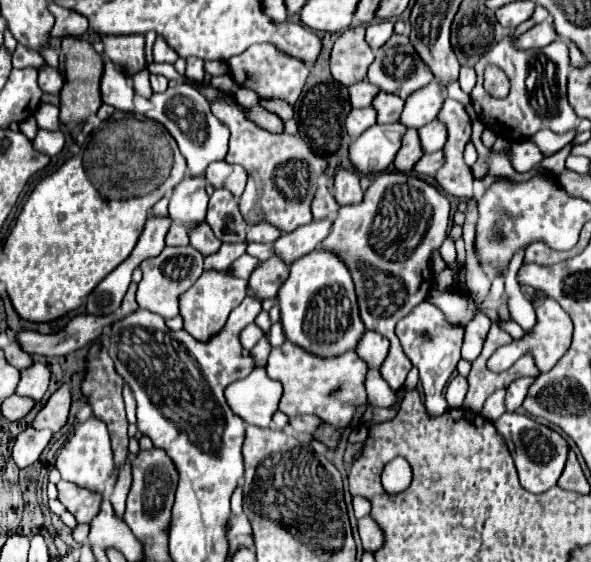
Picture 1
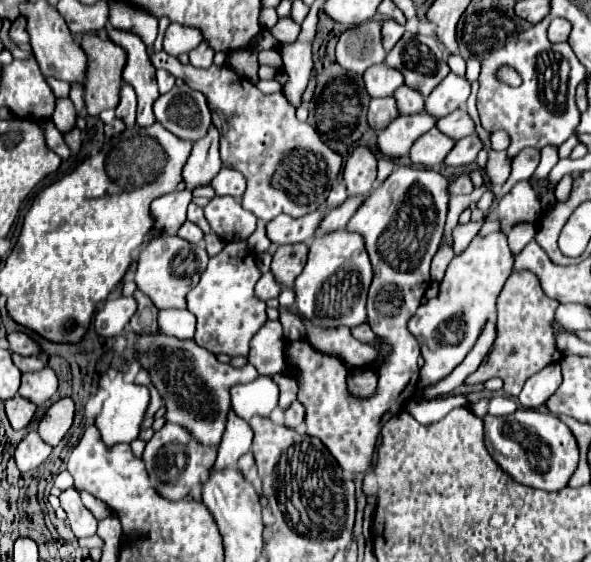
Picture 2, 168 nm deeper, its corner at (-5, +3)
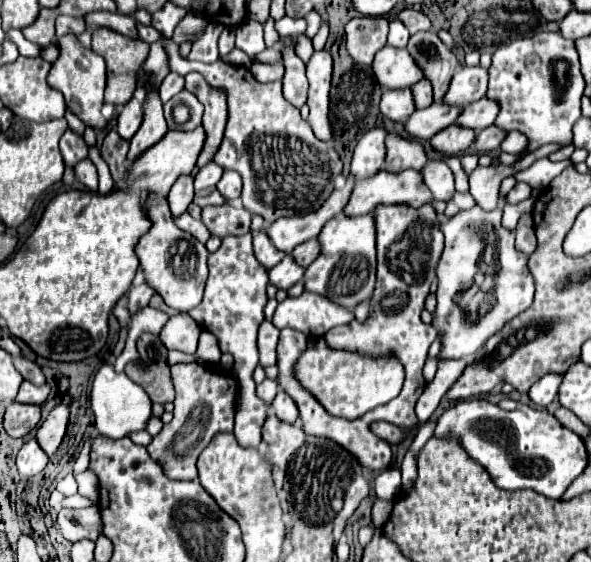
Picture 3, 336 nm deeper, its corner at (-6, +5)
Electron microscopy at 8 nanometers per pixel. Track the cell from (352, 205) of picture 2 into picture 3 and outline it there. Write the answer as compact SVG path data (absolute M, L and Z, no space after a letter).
M380 170L376 176L358 180L354 186L354 192L350 196L348 206L344 208L346 216L360 216L360 214L370 214L378 204L408 204L408 206L424 206L424 204L434 204L432 192L424 184L422 172L418 170L402 170L398 174Z

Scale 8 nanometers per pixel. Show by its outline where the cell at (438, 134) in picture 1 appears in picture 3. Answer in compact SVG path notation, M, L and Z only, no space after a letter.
M482 98L478 102L472 102L464 108L464 112L458 116L456 124L458 126L468 126L472 130L484 130L486 126L494 124L494 118L498 116L498 102L490 100L490 98Z

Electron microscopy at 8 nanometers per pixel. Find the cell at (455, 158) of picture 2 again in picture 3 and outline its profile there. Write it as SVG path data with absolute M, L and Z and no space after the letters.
M488 126L488 128L484 128L482 132L478 132L472 150L474 150L476 154L494 152L496 148L500 148L500 144L502 144L502 140L506 138L506 134L508 134L508 132L502 130L502 128L498 128L498 126Z

